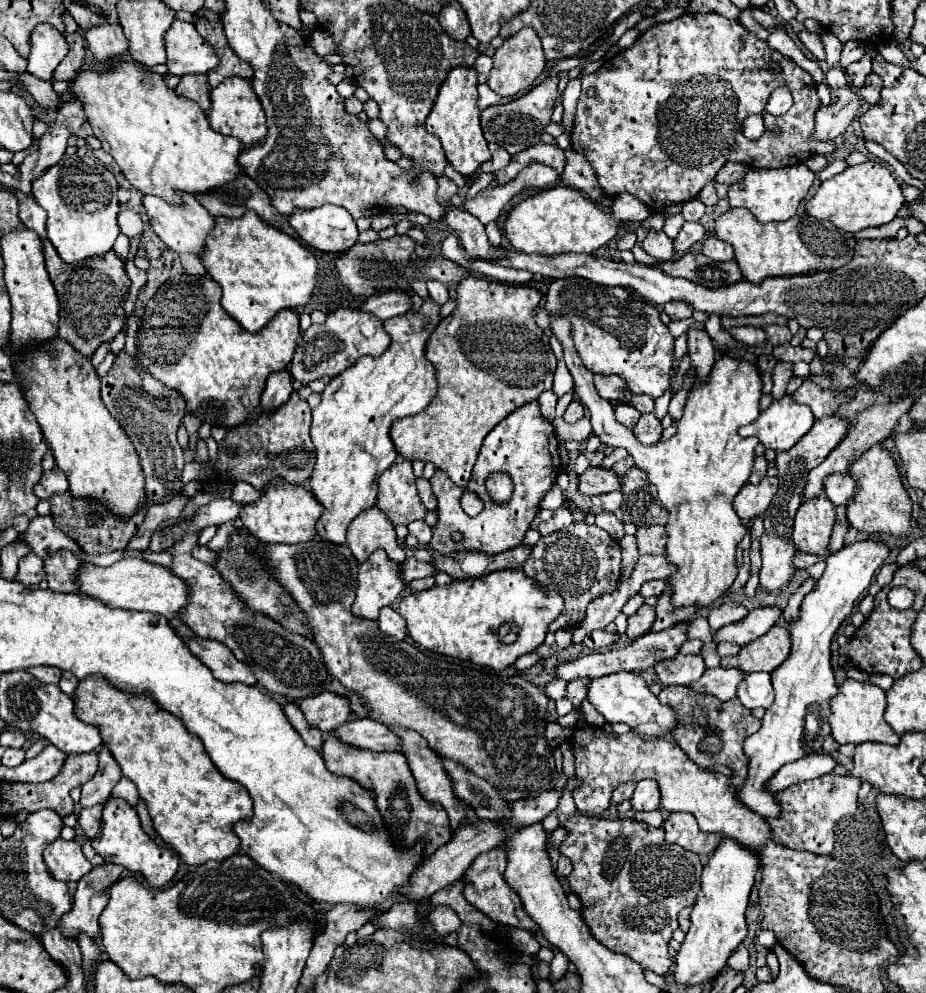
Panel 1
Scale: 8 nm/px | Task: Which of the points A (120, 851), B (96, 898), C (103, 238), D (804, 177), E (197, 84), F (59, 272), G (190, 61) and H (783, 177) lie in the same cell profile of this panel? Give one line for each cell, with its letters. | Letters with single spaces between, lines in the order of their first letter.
A
B
C
D H
E
F
G

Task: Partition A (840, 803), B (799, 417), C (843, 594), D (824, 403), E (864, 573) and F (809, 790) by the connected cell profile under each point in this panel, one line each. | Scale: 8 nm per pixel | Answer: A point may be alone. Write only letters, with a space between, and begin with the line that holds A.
A F
B
C E
D

